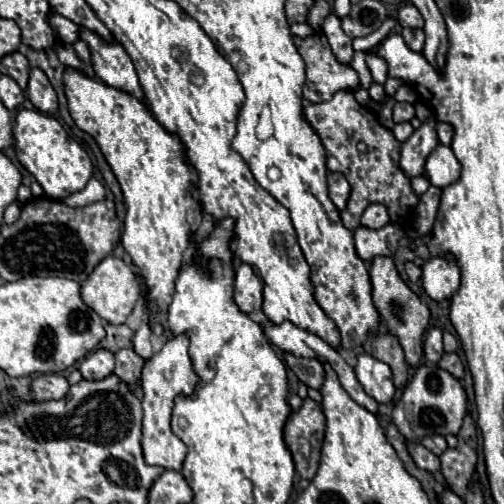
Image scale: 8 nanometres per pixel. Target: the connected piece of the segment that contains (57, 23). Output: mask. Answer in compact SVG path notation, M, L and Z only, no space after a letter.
M51 13L54 14L48 16L48 20L58 37L67 44L74 44L79 39L79 27L67 18Z

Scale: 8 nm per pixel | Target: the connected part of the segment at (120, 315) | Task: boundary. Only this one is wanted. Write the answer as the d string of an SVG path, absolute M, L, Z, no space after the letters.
M106 256L82 284L82 300L106 322L124 324L140 298L140 282L130 264L116 256Z

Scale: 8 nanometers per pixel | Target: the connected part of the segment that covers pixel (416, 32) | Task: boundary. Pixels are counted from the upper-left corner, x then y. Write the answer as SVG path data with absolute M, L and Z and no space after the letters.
M406 28L402 36L410 48L414 48L416 52L422 52L424 48L424 30L422 28Z

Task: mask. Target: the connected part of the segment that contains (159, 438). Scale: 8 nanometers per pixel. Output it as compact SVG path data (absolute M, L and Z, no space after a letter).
M166 334L166 342L160 352L152 354L142 368L142 408L144 408L144 426L142 426L142 452L144 460L150 466L162 466L164 470L180 472L186 458L186 446L172 434L170 421L175 396L184 394L190 396L198 386L198 374L192 368L192 360L188 356L188 338L186 334Z

